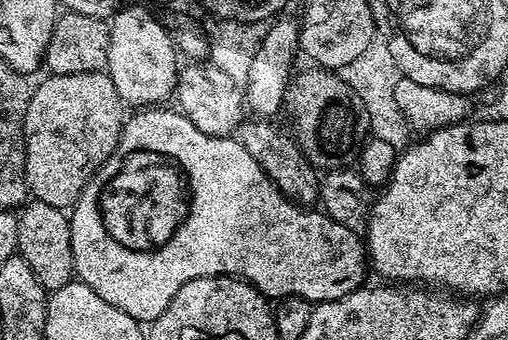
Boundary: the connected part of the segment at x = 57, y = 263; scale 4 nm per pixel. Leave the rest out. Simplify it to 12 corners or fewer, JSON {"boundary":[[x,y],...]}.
{"boundary":[[32,199],[18,256],[47,291],[74,280],[69,214]]}

